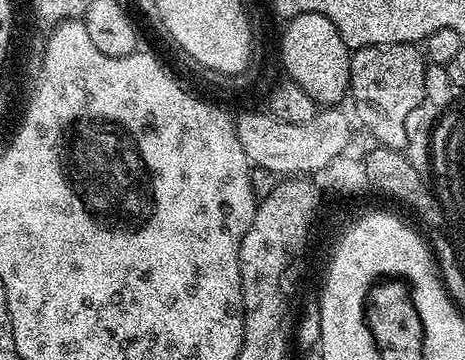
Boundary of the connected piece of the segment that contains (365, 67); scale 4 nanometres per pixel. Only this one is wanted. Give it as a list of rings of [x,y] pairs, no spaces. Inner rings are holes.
[[[389,43],[383,47],[360,47],[350,57],[349,98],[354,98],[358,119],[375,135],[377,142],[394,151],[406,146],[404,121],[420,105],[424,93],[424,73],[428,60],[413,43]]]

